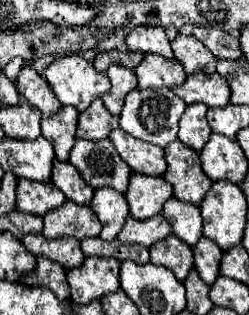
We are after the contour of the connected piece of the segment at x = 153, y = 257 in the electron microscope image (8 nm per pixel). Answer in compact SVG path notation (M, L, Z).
M170 234L168 240L160 240L150 246L150 262L170 268L174 276L184 282L188 272L194 268L194 254L188 244Z

